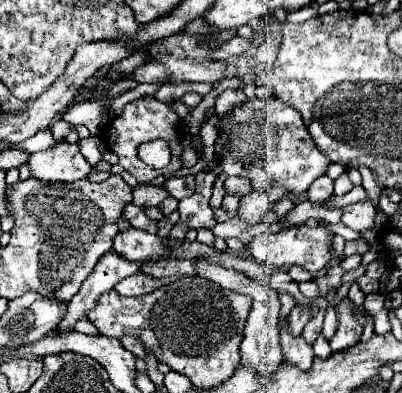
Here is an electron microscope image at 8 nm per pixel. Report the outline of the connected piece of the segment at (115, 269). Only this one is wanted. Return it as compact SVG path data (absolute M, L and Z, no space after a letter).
M115 251L105 253L99 263L93 267L93 273L81 283L77 295L69 301L67 305L67 315L61 321L65 331L71 331L73 327L69 327L69 323L75 323L77 319L85 317L85 311L89 311L89 307L93 307L93 303L99 299L101 293L113 289L121 279L137 273L141 267L141 263L133 261L129 263L125 257L117 255Z

